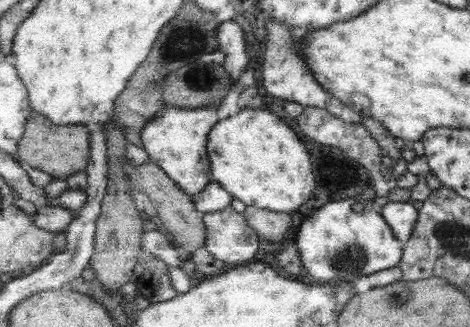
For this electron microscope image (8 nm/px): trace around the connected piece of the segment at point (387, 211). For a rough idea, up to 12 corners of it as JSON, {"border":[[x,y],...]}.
{"border":[[389,200],[381,209],[394,234],[406,243],[419,220],[413,202]]}

